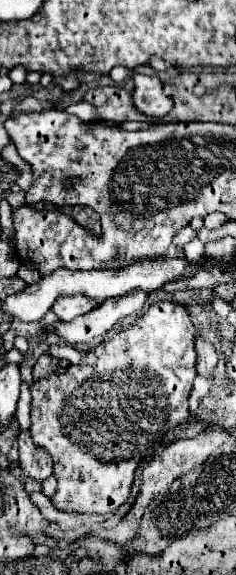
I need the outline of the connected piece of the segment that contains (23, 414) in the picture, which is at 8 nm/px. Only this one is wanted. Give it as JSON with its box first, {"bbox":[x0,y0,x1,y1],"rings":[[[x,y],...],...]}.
{"bbox":[16,380,31,430],"rings":[[[22,380],[20,388],[20,396],[16,409],[16,419],[20,430],[28,430],[31,426],[30,410],[31,410],[31,394],[29,385]]]}

